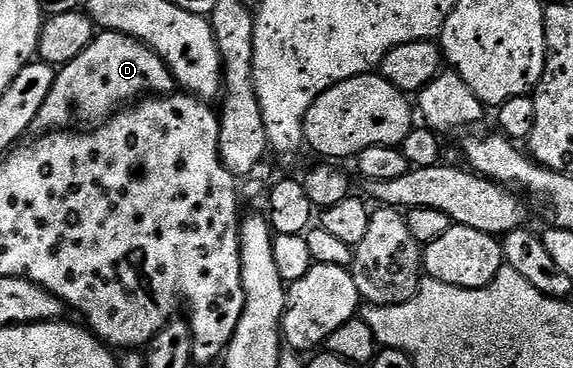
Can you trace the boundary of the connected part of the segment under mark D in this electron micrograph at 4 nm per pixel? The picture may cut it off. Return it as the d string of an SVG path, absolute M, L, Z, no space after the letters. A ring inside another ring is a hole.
M98 31L90 44L86 46L69 64L63 64L55 78L55 86L51 86L51 94L47 94L47 102L43 102L39 114L35 114L32 131L37 134L60 132L62 130L92 130L106 124L116 112L121 111L130 102L150 94L169 94L174 91L175 81L169 67L161 61L153 49L127 34Z

